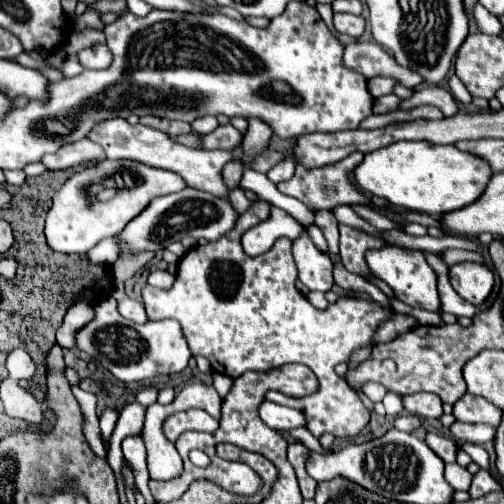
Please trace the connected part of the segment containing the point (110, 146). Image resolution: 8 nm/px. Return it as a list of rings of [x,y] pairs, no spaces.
[[[113,118],[109,122],[101,122],[101,126],[95,126],[95,130],[89,132],[89,138],[93,138],[93,142],[103,146],[105,156],[109,160],[127,158],[127,160],[145,162],[145,164],[155,166],[155,168],[173,170],[173,172],[181,174],[191,188],[205,190],[211,194],[221,194],[223,198],[227,196],[225,184],[221,182],[221,168],[229,160],[235,158],[233,152],[227,152],[227,150],[189,150],[187,146],[181,146],[181,144],[169,140],[169,136],[165,136],[165,132],[161,132],[161,130],[151,130],[143,124],[131,126],[123,118]]]

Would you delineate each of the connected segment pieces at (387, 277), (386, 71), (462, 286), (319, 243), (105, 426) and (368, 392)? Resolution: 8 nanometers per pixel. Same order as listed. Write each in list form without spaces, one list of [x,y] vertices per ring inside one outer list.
[[[385,246],[381,250],[371,250],[367,254],[367,264],[379,280],[385,280],[393,288],[395,296],[401,302],[405,302],[413,308],[429,310],[429,312],[441,312],[441,300],[439,300],[439,294],[437,294],[437,276],[433,272],[433,268],[425,262],[425,256],[419,250]]]
[[[353,42],[345,46],[343,54],[343,66],[363,74],[367,80],[375,76],[387,76],[393,78],[397,84],[413,90],[419,84],[423,84],[423,78],[415,74],[413,70],[399,66],[397,60],[377,42]]]
[[[461,262],[461,264],[455,264],[449,268],[449,278],[451,278],[451,286],[455,288],[455,292],[479,306],[483,304],[491,292],[493,292],[493,272],[487,268],[487,266],[481,266],[481,264],[473,264],[473,262]]]
[[[313,223],[307,228],[308,234],[315,246],[323,253],[328,253],[328,245],[319,227]]]
[[[105,408],[105,410],[101,412],[101,416],[99,416],[99,426],[101,426],[101,434],[103,434],[105,440],[109,440],[111,432],[113,432],[113,428],[115,428],[115,424],[117,424],[117,420],[119,420],[119,410],[115,410],[115,408]]]
[[[365,382],[363,392],[365,392],[365,396],[367,396],[371,402],[381,402],[383,396],[387,394],[387,390],[385,390],[381,384],[377,384],[377,382]]]

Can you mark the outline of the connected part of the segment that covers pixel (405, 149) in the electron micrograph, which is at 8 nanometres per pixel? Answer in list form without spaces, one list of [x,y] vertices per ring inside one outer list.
[[[395,142],[371,152],[355,168],[357,186],[373,196],[383,196],[395,208],[443,216],[473,204],[487,188],[493,172],[487,160],[461,152],[455,146],[437,146],[429,142]]]

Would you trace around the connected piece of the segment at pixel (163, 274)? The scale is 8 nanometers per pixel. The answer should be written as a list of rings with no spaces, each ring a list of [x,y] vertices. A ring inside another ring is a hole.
[[[155,270],[149,274],[149,284],[161,290],[169,290],[175,282],[175,276],[171,276],[167,270]]]

